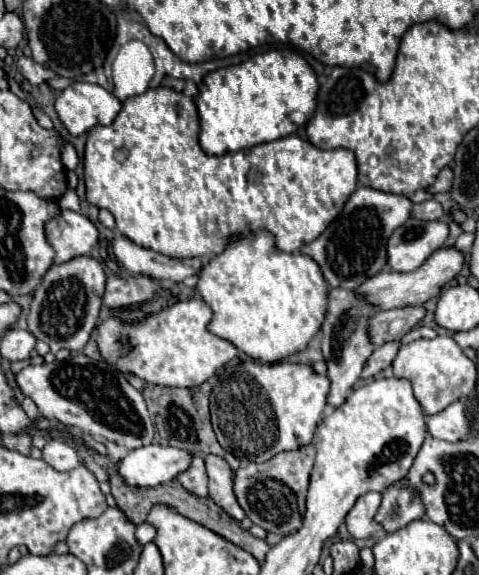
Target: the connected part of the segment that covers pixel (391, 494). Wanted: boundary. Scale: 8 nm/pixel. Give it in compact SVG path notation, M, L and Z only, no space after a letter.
M397 483L383 493L383 503L381 503L381 509L377 511L377 521L381 521L387 533L393 533L405 527L407 523L421 519L423 515L425 515L425 509L417 493L405 489L403 483Z

